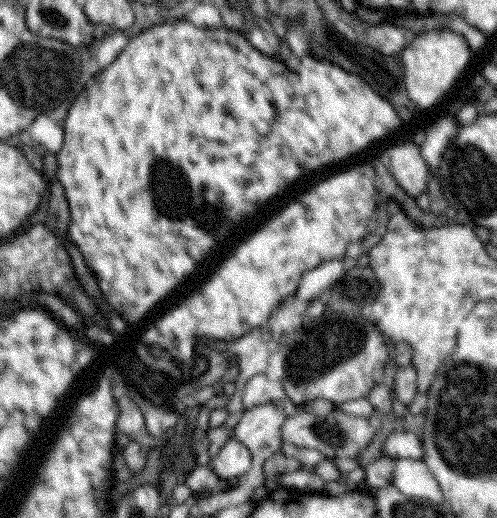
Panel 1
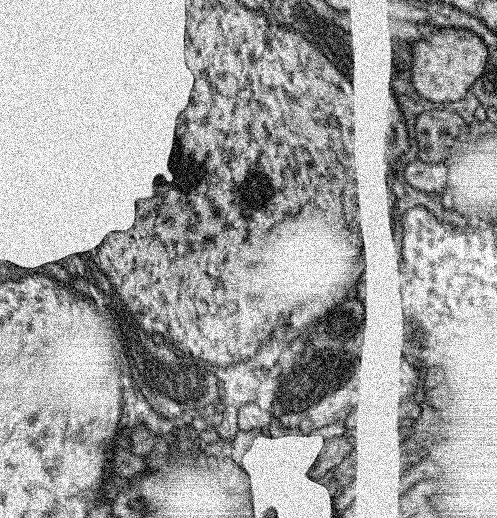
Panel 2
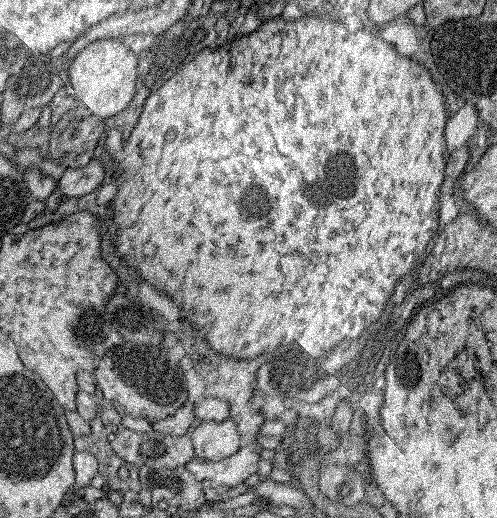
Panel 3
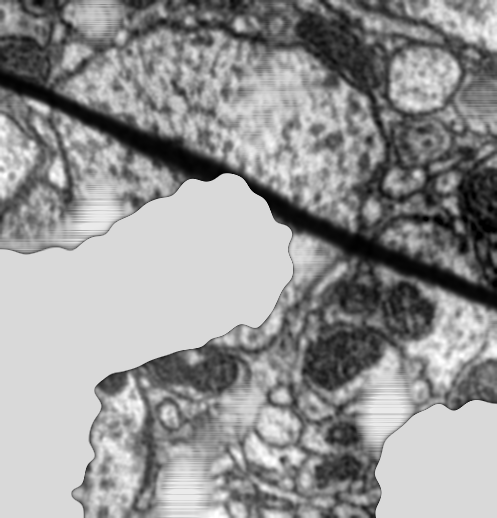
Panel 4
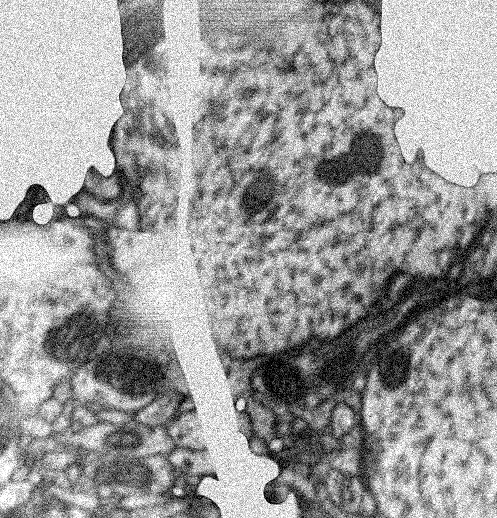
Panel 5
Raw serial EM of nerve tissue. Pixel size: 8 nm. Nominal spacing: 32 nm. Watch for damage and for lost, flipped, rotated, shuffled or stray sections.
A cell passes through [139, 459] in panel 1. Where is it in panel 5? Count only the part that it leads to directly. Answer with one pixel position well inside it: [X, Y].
[343, 417]

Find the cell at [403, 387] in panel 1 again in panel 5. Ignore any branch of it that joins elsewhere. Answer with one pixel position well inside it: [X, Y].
[50, 410]

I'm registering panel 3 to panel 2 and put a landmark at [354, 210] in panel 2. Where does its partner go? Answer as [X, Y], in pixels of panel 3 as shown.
[127, 209]

